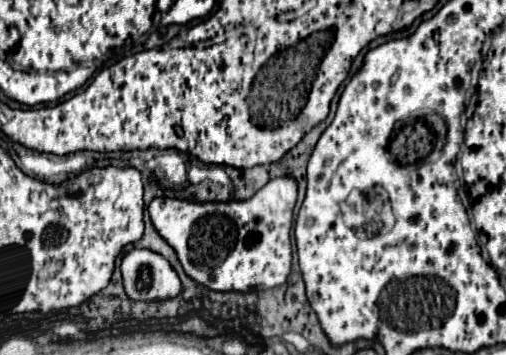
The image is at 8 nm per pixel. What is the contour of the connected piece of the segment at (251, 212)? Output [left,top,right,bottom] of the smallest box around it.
[149,175,297,291]

